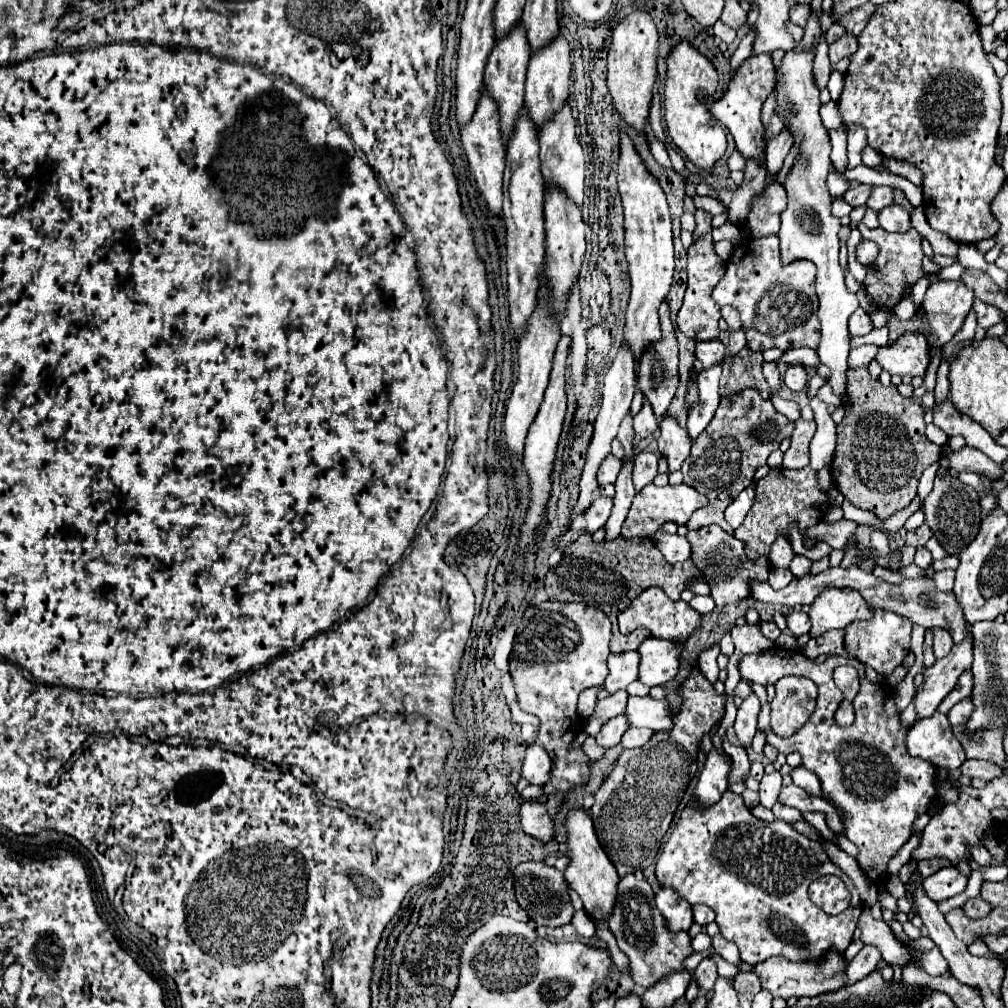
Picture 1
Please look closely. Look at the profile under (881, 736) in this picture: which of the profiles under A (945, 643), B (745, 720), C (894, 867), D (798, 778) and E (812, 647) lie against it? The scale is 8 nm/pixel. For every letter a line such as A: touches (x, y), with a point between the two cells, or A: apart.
A: apart
B: touches (758, 717)
C: touches (893, 856)
D: touches (816, 775)
E: touches (843, 656)

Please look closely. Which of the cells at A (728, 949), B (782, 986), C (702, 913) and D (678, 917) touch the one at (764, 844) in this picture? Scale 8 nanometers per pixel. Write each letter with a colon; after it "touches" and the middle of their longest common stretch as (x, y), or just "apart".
A: touches (734, 943)
B: touches (798, 959)
C: touches (709, 908)
D: touches (677, 894)

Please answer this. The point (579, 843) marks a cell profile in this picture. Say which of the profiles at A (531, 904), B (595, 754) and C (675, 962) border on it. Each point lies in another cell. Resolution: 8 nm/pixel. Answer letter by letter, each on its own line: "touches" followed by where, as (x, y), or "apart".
A: touches (565, 880)
B: apart
C: touches (616, 899)

